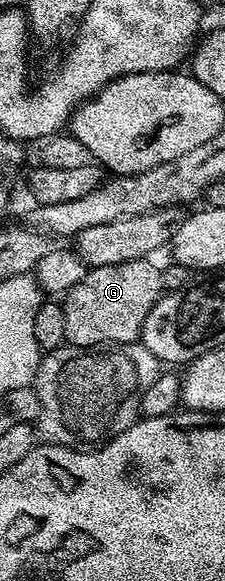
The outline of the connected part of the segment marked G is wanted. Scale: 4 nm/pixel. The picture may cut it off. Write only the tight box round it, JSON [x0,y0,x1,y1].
[63,258,163,347]

